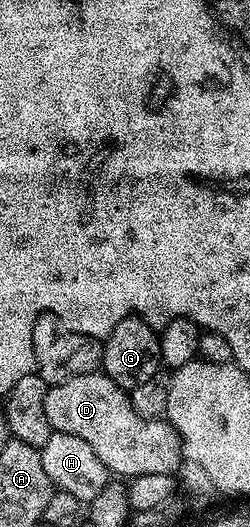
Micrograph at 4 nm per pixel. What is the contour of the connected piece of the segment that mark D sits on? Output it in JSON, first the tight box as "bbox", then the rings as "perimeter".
{"bbox":[45,371,184,479],"perimeter":[[[102,371],[70,377],[59,385],[50,386],[45,395],[45,419],[49,419],[54,432],[85,439],[108,471],[120,473],[124,479],[174,474],[179,461],[184,460],[183,446],[170,421],[142,417],[131,406],[128,390],[113,383]]]}

